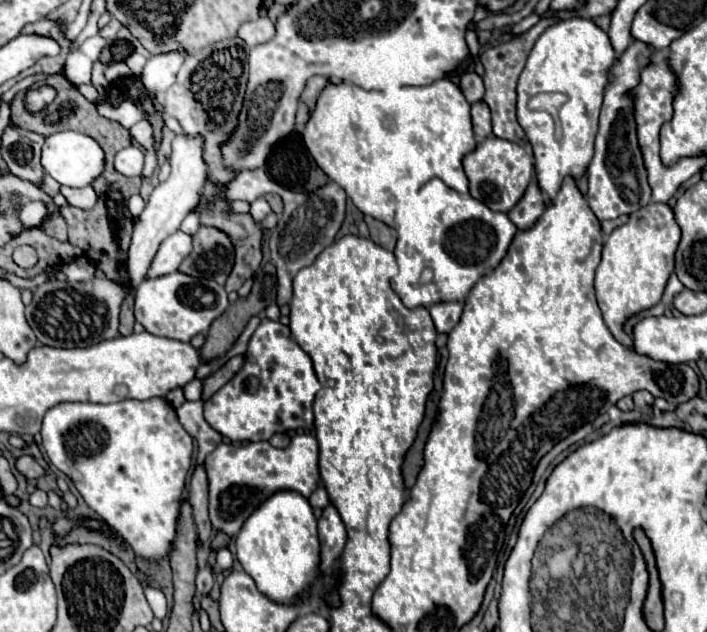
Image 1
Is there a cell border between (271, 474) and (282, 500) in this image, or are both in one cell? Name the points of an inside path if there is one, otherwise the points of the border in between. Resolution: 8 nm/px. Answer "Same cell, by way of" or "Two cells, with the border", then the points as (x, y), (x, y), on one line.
Two cells, with the border (234, 538), (240, 532), (244, 521), (252, 514), (252, 511), (257, 509), (276, 491), (297, 491), (308, 498)

